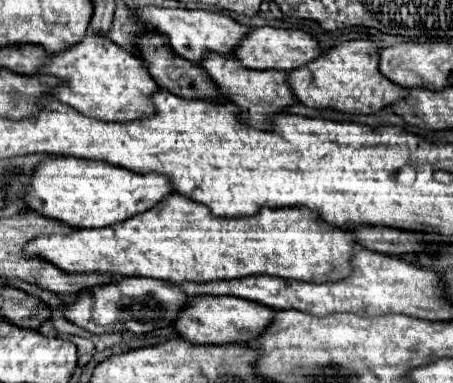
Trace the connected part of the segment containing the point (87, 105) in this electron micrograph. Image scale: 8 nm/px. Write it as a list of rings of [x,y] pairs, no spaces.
[[[86,34],[84,40],[70,50],[48,56],[46,66],[40,68],[40,72],[62,78],[64,84],[58,86],[52,96],[82,112],[84,116],[112,122],[128,122],[154,114],[152,94],[160,88],[148,74],[146,64],[140,56],[126,52],[106,36]]]

